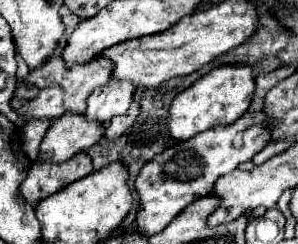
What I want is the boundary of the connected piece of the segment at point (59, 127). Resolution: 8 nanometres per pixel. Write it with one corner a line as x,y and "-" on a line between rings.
62,115
46,131
40,143
38,163
64,163
98,143
102,133
102,125
88,123
84,115

